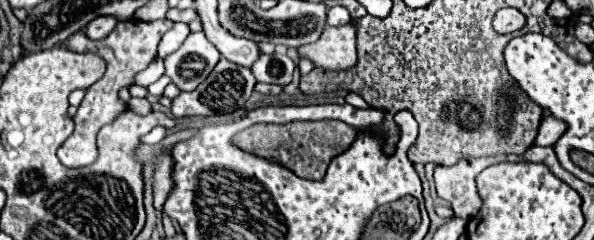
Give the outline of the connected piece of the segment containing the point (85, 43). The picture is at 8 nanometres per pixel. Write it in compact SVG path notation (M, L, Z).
M124 20L124 22L118 22L116 28L102 40L90 40L84 30L78 30L74 34L70 34L64 42L58 44L58 46L64 46L66 50L72 50L72 52L98 54L106 62L104 76L86 90L86 96L84 96L82 104L78 106L78 112L74 116L76 128L74 128L72 136L58 150L58 158L64 166L82 168L82 166L90 166L98 158L98 146L96 146L98 130L104 124L114 122L126 110L126 102L122 102L118 96L120 88L132 86L134 76L138 72L146 70L148 64L158 56L158 42L172 28L172 24L174 24L172 20L160 20L160 22L150 22L150 24L140 22L140 20Z

